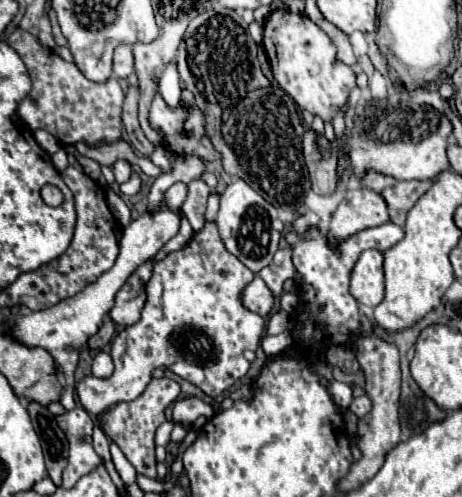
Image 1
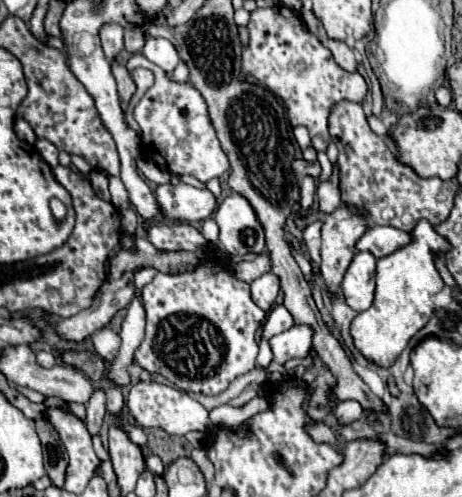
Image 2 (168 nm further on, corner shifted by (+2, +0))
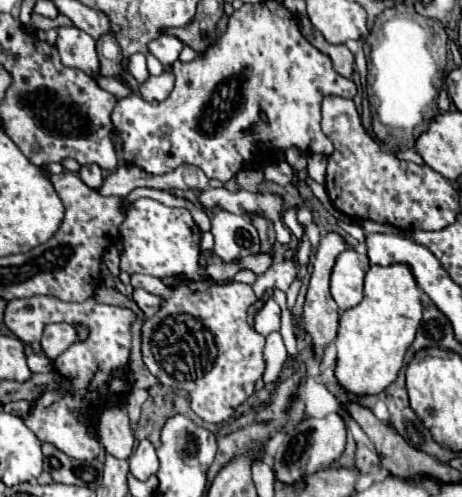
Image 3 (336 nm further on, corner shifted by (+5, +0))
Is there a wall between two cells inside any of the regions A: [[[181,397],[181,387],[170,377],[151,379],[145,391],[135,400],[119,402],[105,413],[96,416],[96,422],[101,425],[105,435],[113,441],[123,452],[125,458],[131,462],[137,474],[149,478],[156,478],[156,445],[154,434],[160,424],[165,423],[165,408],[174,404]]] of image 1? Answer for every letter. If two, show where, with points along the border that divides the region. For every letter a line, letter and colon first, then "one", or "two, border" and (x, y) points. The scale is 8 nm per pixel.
A: one

